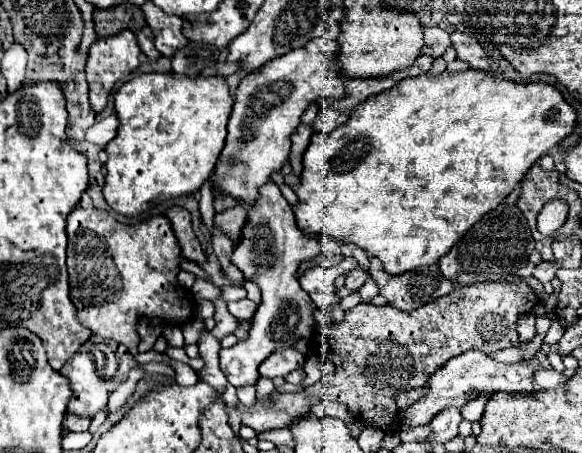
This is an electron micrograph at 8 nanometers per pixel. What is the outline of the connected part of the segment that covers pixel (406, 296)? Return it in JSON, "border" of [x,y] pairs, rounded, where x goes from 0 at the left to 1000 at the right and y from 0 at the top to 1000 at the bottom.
{"border":[[[637,570],[634,605],[651,636],[651,649],[665,658],[668,675],[696,689],[710,689],[720,675],[744,667],[747,658],[758,658],[782,636],[768,614],[758,609],[751,583],[741,587],[737,600],[699,600],[689,609],[668,609],[658,600],[655,578],[648,570]]]}

